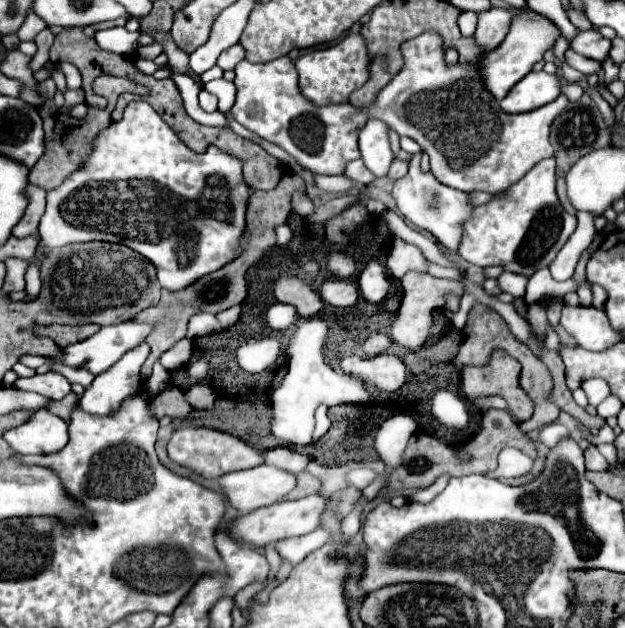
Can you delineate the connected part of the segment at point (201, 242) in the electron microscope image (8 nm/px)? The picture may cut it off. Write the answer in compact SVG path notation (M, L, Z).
M132 101L118 123L110 123L94 137L92 151L86 155L84 163L70 173L58 189L48 191L46 211L38 227L42 247L26 273L26 293L30 299L38 297L38 263L48 249L86 241L124 243L154 263L158 281L164 289L184 289L234 259L238 237L244 233L248 195L250 187L242 177L242 161L238 161L238 157L230 157L230 153L222 153L222 149L216 147L200 155L190 151L146 101Z

